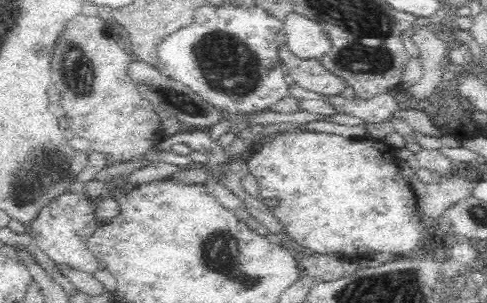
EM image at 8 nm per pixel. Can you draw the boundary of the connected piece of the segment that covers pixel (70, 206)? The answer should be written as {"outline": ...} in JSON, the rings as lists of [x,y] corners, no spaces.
{"outline":[[[62,193],[42,207],[28,223],[27,232],[34,239],[34,243],[58,268],[71,268],[89,274],[98,270],[100,261],[85,245],[85,241],[93,231],[103,225],[97,215],[97,205],[103,201],[102,194],[98,198],[91,198],[89,194]]]}

